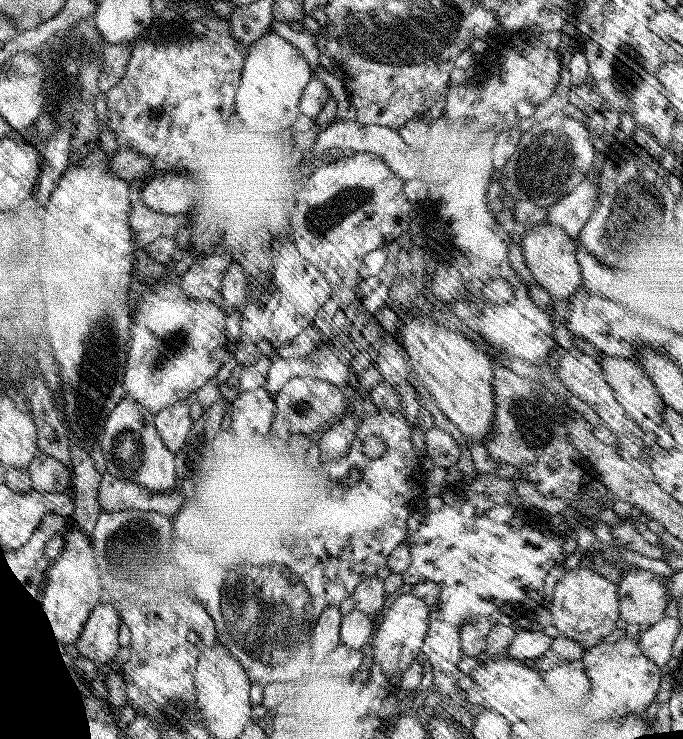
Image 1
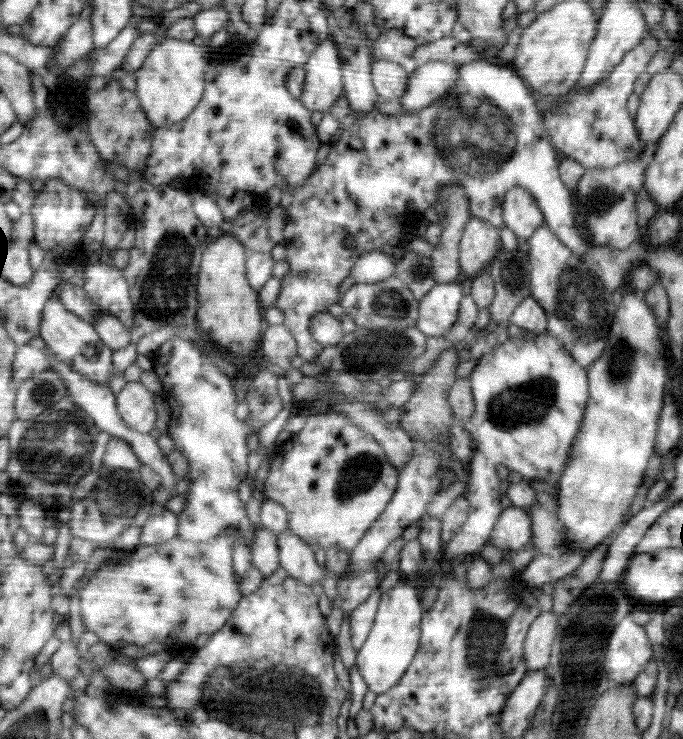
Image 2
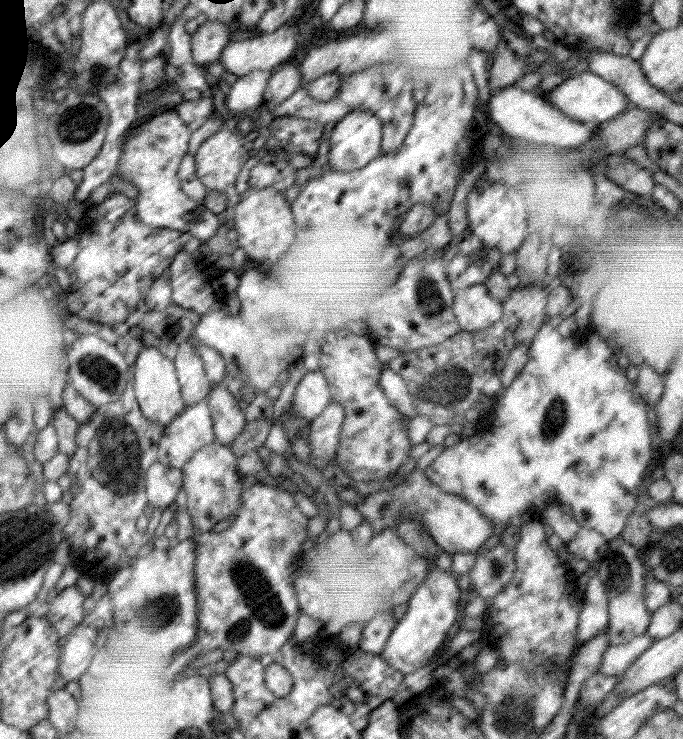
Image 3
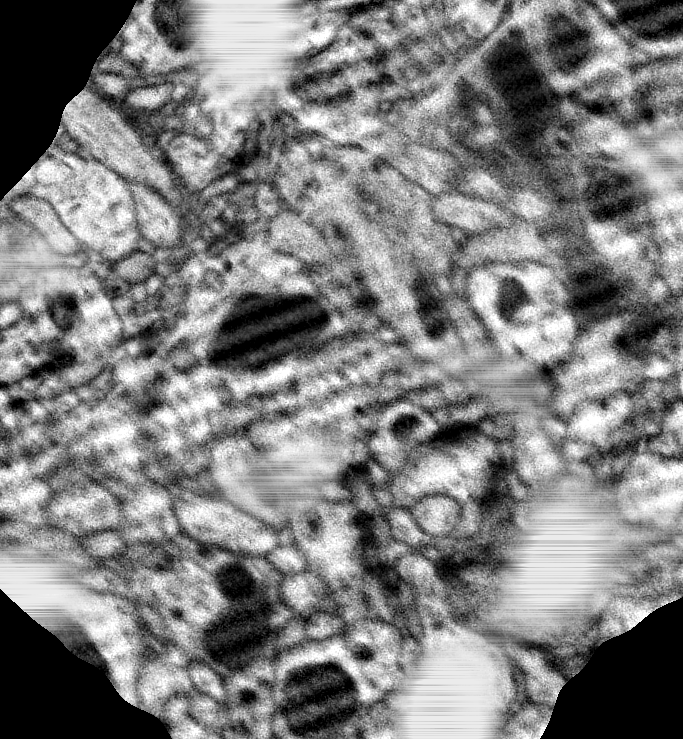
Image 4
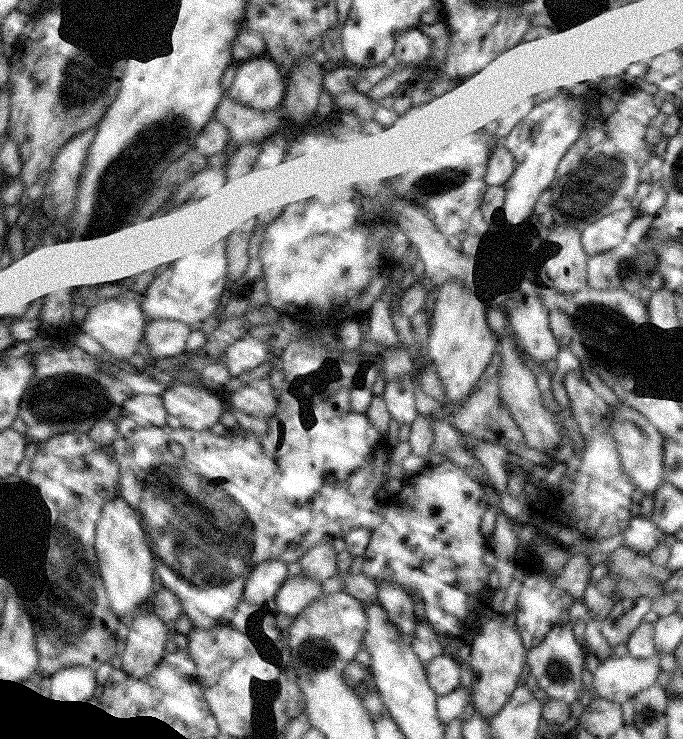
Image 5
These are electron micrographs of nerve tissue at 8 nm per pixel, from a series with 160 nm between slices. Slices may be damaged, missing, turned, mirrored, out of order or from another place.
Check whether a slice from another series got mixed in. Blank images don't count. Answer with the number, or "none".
4

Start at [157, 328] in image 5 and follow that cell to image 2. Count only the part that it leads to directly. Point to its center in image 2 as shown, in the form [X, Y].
[530, 315]

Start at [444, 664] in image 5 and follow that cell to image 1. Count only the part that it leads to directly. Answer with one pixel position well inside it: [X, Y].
[529, 642]

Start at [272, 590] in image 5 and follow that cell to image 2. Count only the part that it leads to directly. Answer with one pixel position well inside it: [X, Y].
[429, 83]

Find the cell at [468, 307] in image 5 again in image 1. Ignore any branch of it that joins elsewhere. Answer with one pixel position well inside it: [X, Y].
[452, 371]

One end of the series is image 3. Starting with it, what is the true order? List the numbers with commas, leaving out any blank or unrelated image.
3, 2, 1, 5

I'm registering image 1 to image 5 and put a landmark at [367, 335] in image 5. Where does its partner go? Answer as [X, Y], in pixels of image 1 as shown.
[347, 352]

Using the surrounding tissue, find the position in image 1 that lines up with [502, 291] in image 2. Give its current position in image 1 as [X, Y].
[203, 459]

